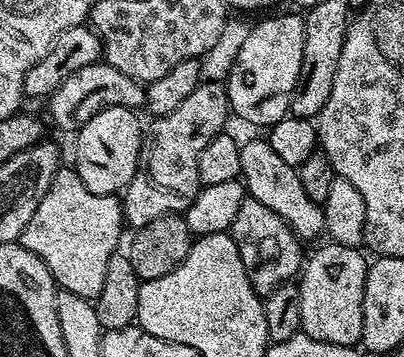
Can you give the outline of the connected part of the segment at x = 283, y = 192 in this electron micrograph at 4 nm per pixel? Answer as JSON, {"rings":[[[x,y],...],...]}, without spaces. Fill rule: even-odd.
{"rings":[[[265,137],[254,138],[251,142],[243,141],[241,147],[241,177],[244,179],[247,195],[255,198],[260,204],[264,204],[266,208],[272,208],[276,216],[280,216],[290,225],[292,232],[299,240],[323,237],[326,229],[324,212],[321,205],[313,202],[308,192],[304,192],[304,184],[300,184],[297,169],[284,164],[284,160],[280,160],[280,156],[272,152],[270,143]]]}

